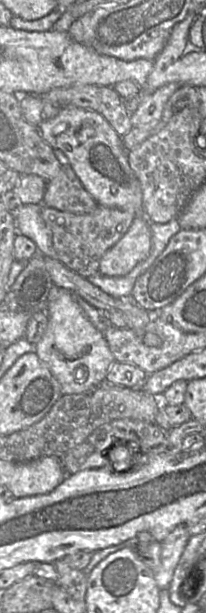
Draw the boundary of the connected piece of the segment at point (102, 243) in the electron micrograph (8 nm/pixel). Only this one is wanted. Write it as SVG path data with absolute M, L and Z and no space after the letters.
M44 205L41 216L52 232L52 243L58 259L84 278L98 273L104 253L122 238L136 217L134 213L102 205L89 214L59 211Z

